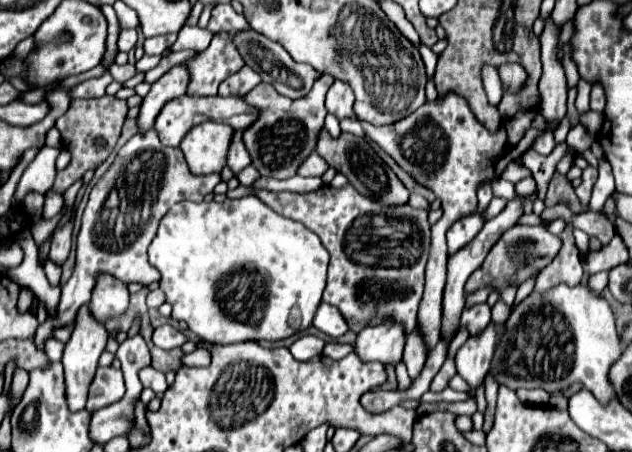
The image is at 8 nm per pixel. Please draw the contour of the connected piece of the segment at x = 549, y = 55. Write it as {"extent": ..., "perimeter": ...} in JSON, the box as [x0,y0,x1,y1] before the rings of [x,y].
{"extent":[539,19,567,125],"perimeter":[[[547,19],[545,31],[541,35],[541,61],[543,61],[543,75],[539,81],[539,93],[541,93],[541,107],[543,115],[549,121],[555,121],[559,125],[565,117],[565,103],[567,103],[567,83],[565,83],[565,71],[561,61],[557,59],[557,39],[559,29]]]}

